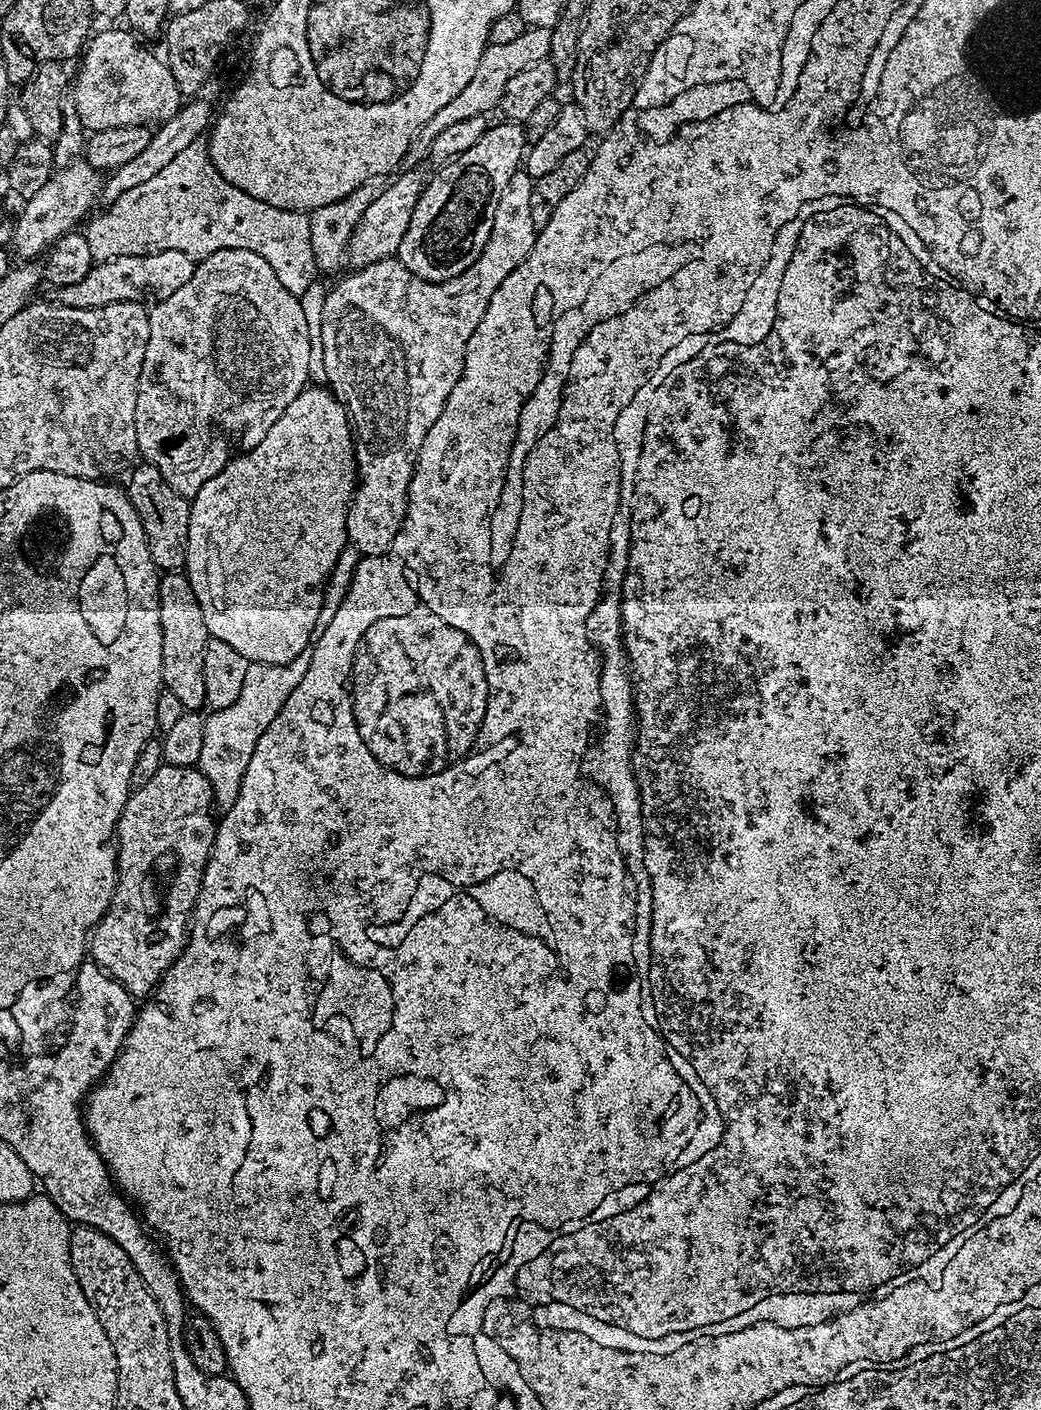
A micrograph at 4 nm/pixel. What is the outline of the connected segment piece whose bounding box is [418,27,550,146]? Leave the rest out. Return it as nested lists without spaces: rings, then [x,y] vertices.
[[[525,27],[520,31],[524,32],[502,41],[501,44],[492,42],[485,47],[472,69],[472,76],[466,82],[466,86],[462,86],[462,90],[458,90],[458,94],[454,94],[454,98],[450,98],[450,102],[446,102],[446,106],[442,106],[442,110],[438,110],[438,114],[434,114],[434,118],[430,118],[430,122],[421,126],[418,133],[421,145],[431,144],[432,139],[438,134],[442,134],[442,130],[446,130],[446,126],[451,126],[454,122],[466,122],[466,118],[491,113],[491,108],[493,111],[493,108],[499,103],[500,94],[506,88],[506,82],[510,82],[510,78],[514,78],[514,74],[522,74],[522,70],[532,68],[544,60],[544,47],[547,46],[548,36],[550,36],[549,29]]]

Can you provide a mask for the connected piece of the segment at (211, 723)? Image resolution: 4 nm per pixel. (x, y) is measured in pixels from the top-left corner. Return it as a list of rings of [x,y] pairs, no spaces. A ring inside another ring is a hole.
[[[249,663],[246,678],[242,681],[242,690],[238,693],[238,702],[225,708],[209,711],[204,716],[202,730],[202,748],[198,767],[206,778],[217,805],[227,806],[234,802],[258,738],[274,722],[278,710],[290,696],[290,690],[302,680],[304,664],[253,664]]]

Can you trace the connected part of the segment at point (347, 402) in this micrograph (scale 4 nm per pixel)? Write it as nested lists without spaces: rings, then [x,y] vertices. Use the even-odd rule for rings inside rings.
[[[527,187],[504,188],[500,197],[495,197],[486,220],[485,244],[473,264],[462,274],[437,284],[425,284],[392,260],[374,262],[365,268],[349,271],[349,276],[342,277],[329,290],[320,308],[318,364],[320,360],[324,367],[323,383],[348,416],[352,438],[356,481],[346,514],[347,543],[351,547],[353,544],[361,557],[383,556],[396,537],[404,521],[404,505],[416,453],[460,377],[464,347],[470,334],[478,326],[484,305],[494,290],[532,249],[534,225],[528,218],[528,194]]]

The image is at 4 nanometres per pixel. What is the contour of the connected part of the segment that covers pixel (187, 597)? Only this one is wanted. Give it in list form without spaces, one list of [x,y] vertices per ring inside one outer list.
[[[183,571],[164,572],[159,577],[158,622],[162,626],[162,670],[160,678],[163,691],[174,694],[186,710],[200,710],[205,707],[206,686],[202,686],[202,650],[210,639],[202,622],[202,612],[190,590],[190,582]]]

